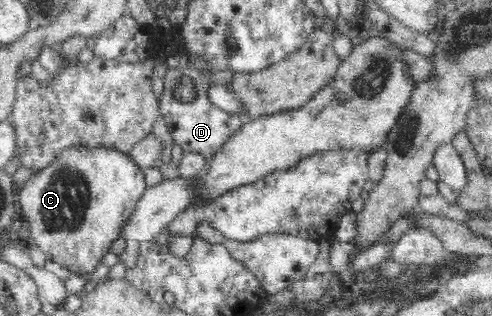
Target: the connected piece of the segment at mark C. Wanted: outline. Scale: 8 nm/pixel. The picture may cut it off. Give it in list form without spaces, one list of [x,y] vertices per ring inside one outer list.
[[[72,146],[64,150],[58,161],[32,175],[19,192],[21,213],[30,225],[29,241],[34,242],[47,259],[68,267],[71,274],[92,274],[100,260],[104,260],[104,255],[110,252],[112,242],[122,238],[123,229],[146,190],[143,171],[132,162],[128,153],[105,146],[96,149]]]

